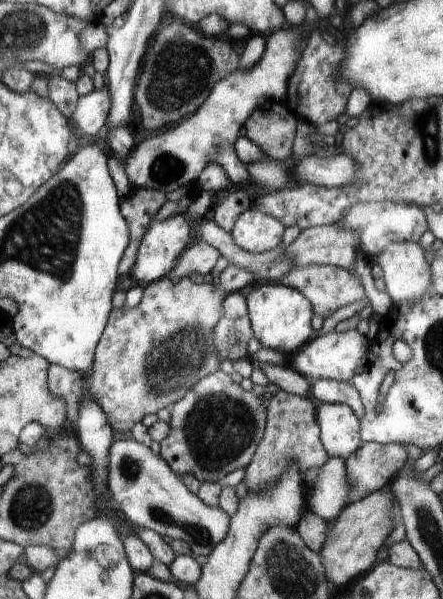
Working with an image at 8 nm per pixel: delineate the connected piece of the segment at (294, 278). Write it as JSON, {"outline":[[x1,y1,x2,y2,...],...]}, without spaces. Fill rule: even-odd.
{"outline":[[337,265,293,267,280,279,274,281,261,279,259,282,251,285,250,288,256,289,258,287,257,284,258,286,261,286,262,284,283,285,302,291,313,304,314,314,320,316,323,320,328,316,331,316,333,312,339,310,342,306,351,302,357,302,357,300,361,300,361,298,365,296,361,281,357,280,357,277,353,276,346,267]]}

